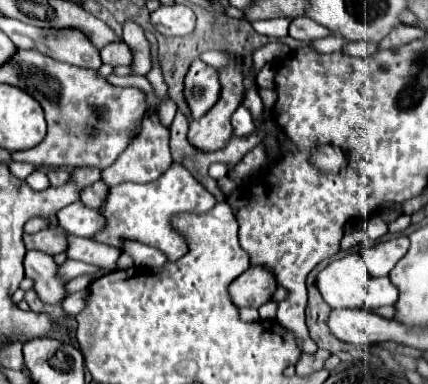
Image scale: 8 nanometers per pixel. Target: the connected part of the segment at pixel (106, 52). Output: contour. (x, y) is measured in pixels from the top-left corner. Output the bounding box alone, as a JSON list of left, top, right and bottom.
[101,41,133,67]

